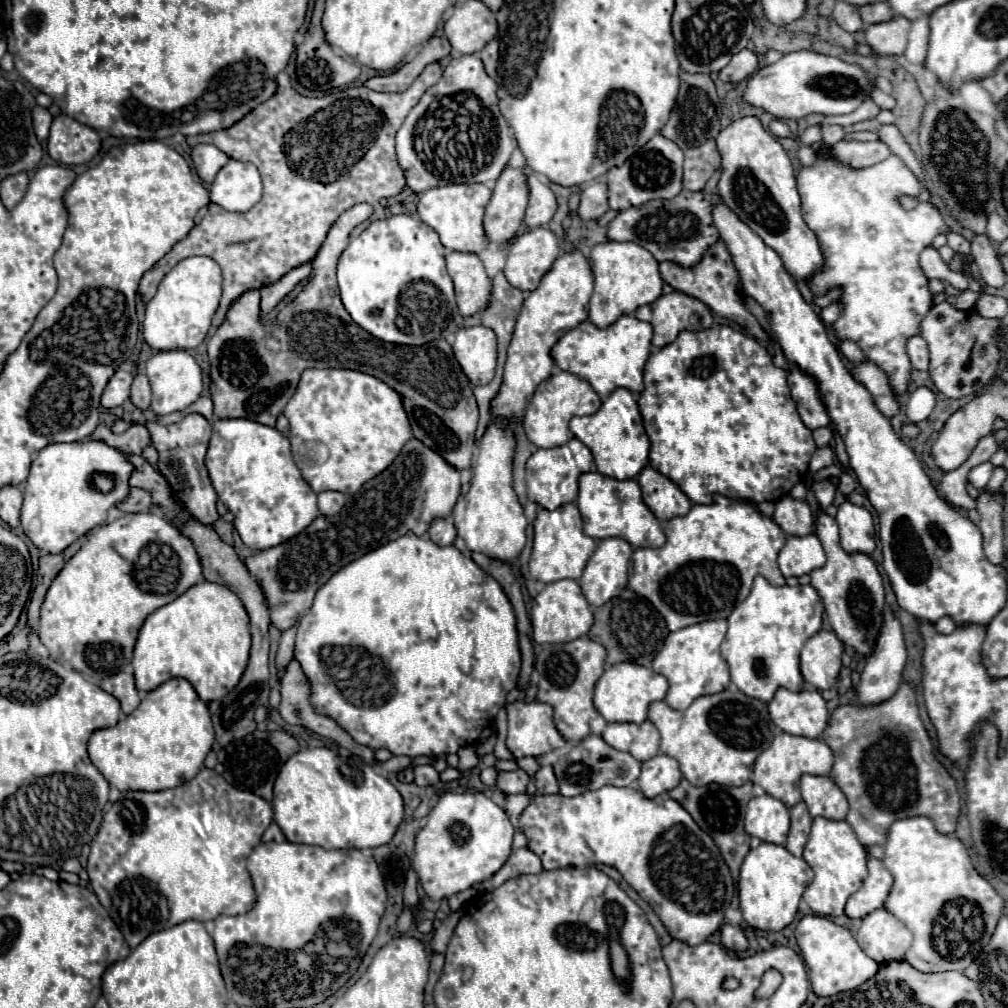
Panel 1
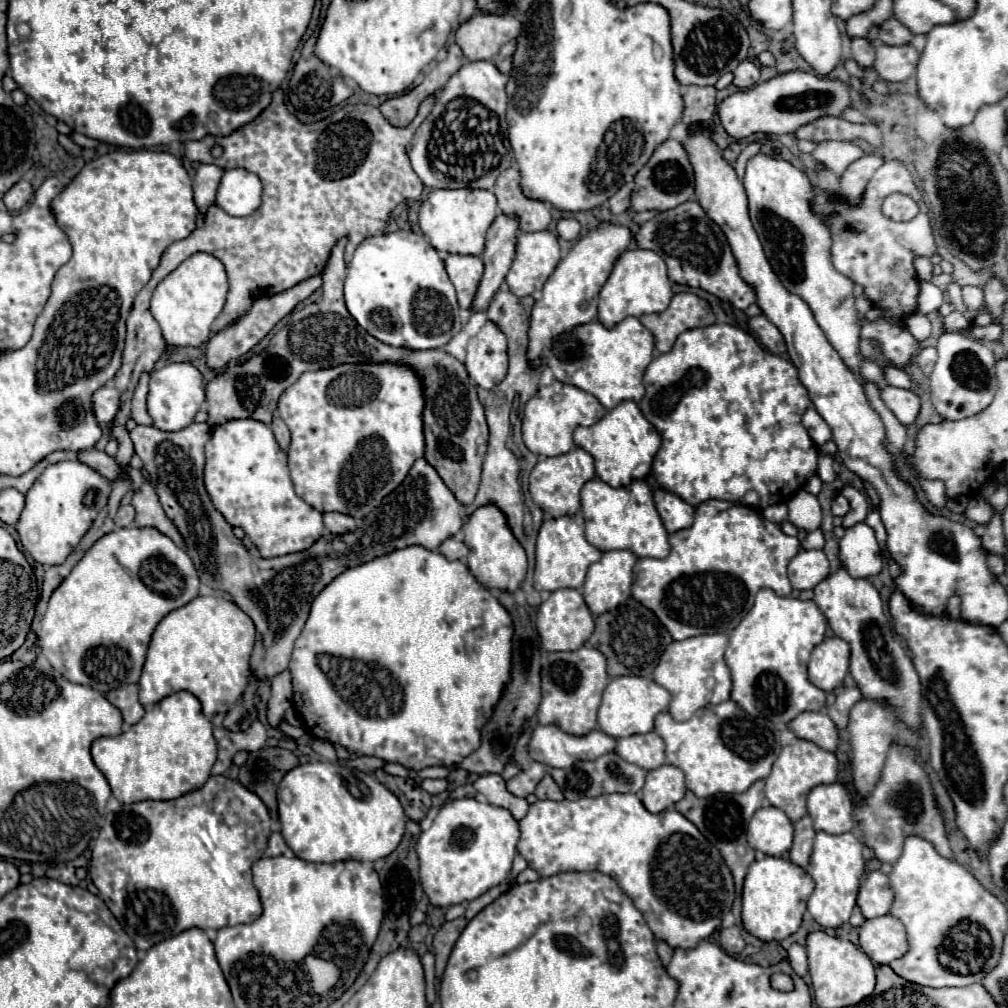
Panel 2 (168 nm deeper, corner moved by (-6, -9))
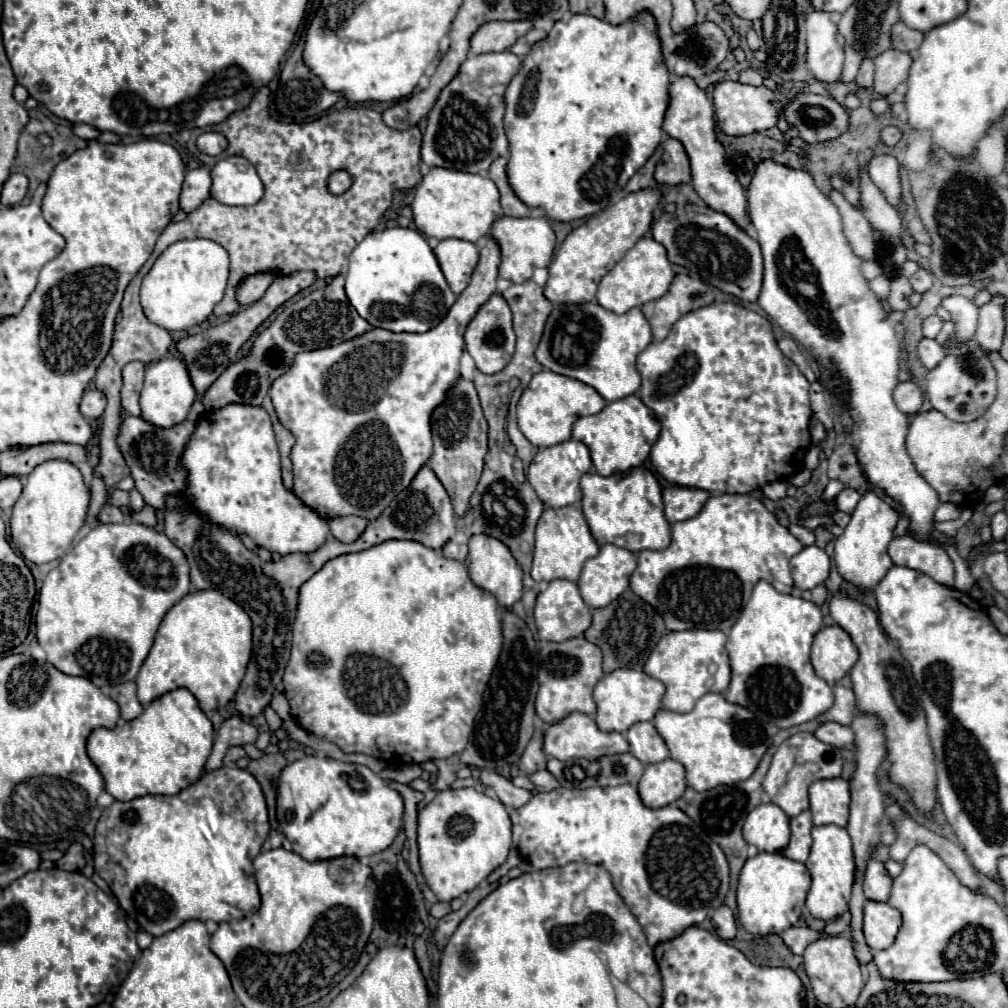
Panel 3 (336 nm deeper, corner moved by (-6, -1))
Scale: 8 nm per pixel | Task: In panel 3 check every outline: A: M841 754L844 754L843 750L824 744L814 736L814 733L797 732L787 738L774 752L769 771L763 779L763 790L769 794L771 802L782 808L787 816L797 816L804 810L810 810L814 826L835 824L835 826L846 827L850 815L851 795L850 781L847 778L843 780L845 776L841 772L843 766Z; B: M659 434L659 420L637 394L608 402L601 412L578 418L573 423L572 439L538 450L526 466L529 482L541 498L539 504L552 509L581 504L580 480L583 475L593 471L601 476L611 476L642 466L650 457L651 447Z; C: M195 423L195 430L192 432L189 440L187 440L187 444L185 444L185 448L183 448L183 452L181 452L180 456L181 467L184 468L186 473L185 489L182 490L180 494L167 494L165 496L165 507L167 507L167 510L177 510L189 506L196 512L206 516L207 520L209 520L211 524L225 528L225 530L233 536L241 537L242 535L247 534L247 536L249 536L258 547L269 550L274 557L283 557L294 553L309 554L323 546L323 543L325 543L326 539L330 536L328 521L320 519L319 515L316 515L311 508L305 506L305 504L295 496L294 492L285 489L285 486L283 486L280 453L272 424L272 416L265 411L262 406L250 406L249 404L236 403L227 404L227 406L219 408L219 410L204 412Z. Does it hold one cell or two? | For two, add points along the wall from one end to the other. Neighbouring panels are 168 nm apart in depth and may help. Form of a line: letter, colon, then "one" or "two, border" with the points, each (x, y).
A: two, border (842, 776), (816, 779), (808, 786), (807, 795), (810, 809)
B: two, border (572, 439), (577, 439), (586, 447), (593, 470)
C: one

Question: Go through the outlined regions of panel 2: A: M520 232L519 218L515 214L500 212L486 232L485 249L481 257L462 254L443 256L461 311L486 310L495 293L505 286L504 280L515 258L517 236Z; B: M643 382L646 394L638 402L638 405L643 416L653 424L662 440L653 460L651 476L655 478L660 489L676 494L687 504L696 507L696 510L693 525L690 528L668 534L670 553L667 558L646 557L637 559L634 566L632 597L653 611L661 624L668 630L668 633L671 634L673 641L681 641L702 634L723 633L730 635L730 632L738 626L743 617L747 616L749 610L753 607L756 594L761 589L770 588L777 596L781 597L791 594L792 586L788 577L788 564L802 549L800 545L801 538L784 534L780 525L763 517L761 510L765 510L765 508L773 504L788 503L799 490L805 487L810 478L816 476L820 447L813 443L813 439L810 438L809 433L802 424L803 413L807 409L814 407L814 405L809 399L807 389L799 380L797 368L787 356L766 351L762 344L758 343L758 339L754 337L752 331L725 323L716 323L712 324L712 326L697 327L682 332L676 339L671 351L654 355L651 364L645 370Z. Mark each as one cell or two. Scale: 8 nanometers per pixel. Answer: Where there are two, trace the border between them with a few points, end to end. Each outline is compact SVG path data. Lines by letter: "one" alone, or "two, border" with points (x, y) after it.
A: two, border (479, 258), (482, 260), (484, 268), (471, 306), (472, 309)
B: two, border (696, 507), (702, 501), (715, 498), (750, 505), (760, 511)

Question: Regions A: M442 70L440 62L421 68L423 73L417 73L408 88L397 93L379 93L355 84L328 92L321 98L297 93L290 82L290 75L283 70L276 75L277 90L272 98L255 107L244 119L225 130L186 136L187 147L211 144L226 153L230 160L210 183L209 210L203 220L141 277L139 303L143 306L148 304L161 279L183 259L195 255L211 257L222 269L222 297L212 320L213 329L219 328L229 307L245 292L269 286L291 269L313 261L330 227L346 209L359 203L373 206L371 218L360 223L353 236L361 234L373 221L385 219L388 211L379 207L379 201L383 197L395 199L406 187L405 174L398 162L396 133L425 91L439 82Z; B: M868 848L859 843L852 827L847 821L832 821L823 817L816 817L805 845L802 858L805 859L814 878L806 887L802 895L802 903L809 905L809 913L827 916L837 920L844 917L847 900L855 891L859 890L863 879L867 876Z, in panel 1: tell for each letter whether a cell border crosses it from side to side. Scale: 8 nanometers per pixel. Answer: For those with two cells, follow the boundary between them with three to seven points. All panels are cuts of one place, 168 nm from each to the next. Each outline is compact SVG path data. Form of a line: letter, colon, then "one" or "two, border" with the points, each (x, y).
A: two, border (230, 159), (248, 161), (256, 168), (262, 185), (260, 199), (240, 212), (210, 202)
B: one

